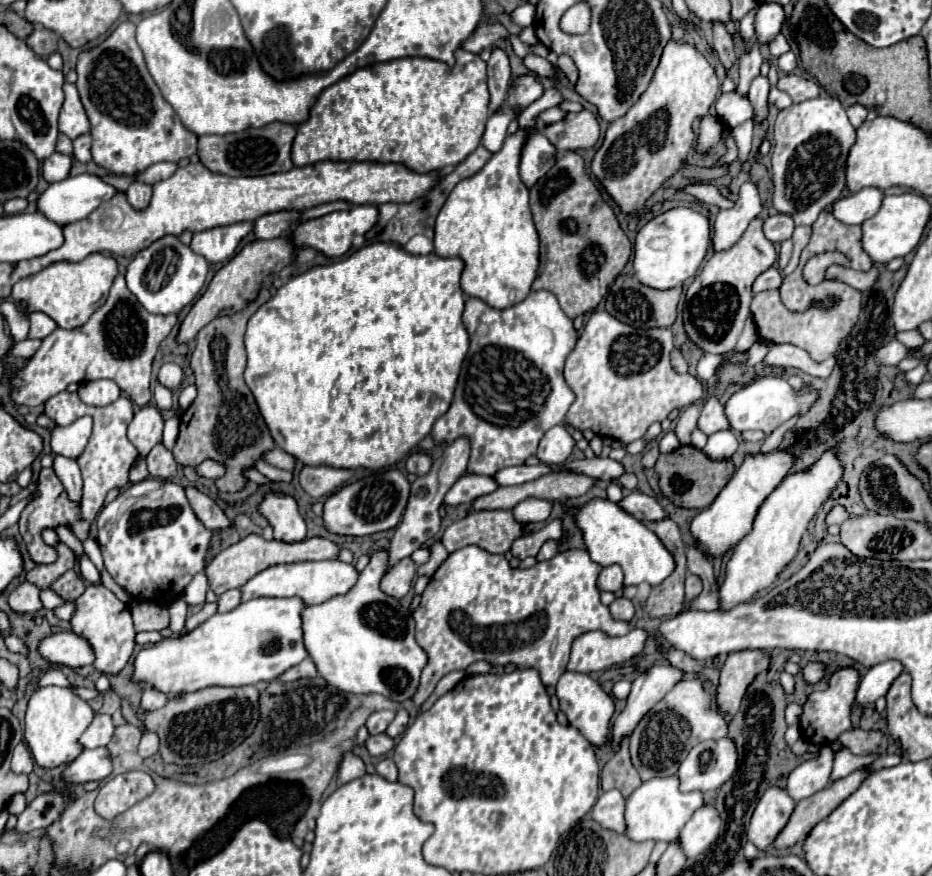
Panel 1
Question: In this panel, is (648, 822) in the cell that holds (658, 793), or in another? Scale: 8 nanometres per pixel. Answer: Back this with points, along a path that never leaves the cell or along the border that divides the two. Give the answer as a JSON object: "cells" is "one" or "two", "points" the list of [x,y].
{"cells":"one","points":[[655,808]]}

